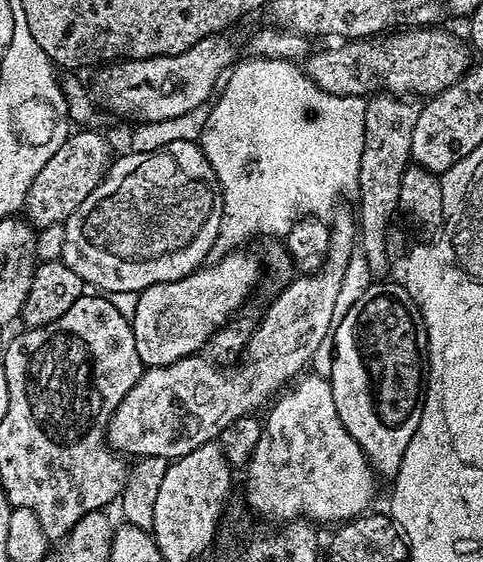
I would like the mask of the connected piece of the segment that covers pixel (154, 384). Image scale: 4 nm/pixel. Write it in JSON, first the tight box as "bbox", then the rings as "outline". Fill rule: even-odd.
{"bbox":[106,212,360,459],"outline":[[[335,212],[329,222],[329,227],[328,255],[324,263],[314,273],[295,276],[281,286],[282,291],[278,298],[267,307],[262,322],[255,327],[254,333],[252,329],[247,336],[246,348],[240,357],[242,362],[232,366],[231,369],[221,369],[220,366],[213,365],[208,358],[202,357],[206,355],[195,355],[180,359],[176,363],[149,366],[142,372],[140,379],[132,387],[132,391],[124,395],[120,407],[116,407],[110,425],[106,428],[106,440],[111,449],[123,455],[134,453],[135,458],[173,459],[188,455],[196,451],[196,447],[211,444],[215,439],[221,438],[222,433],[236,419],[253,414],[258,411],[254,409],[260,408],[262,404],[265,406],[283,386],[293,382],[303,372],[302,368],[306,369],[311,364],[316,354],[316,347],[323,342],[324,335],[330,333],[336,295],[341,290],[341,283],[348,271],[349,260],[352,259],[360,241],[360,228],[353,212]]]}

